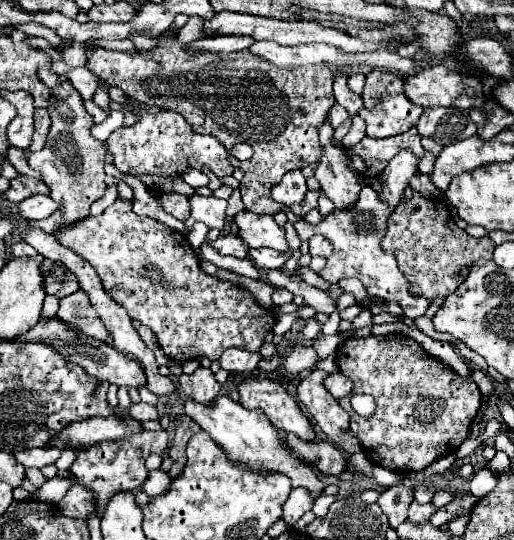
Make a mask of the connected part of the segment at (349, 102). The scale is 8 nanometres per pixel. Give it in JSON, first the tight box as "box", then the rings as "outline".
{"box":[334,73,362,115],"outline":[[[336,73],[334,95],[336,95],[336,101],[338,101],[350,115],[356,115],[354,111],[358,111],[358,107],[362,105],[362,101],[360,101],[360,95],[356,95],[356,93],[350,91],[350,87],[348,87],[348,77],[346,77],[344,73]]]}

